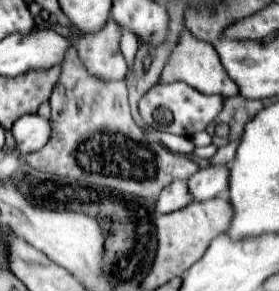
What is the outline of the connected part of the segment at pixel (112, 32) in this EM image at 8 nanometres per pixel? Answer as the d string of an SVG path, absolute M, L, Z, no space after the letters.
M108 21L98 33L78 37L76 51L86 71L100 81L120 81L128 73L128 65L118 49L120 27Z

